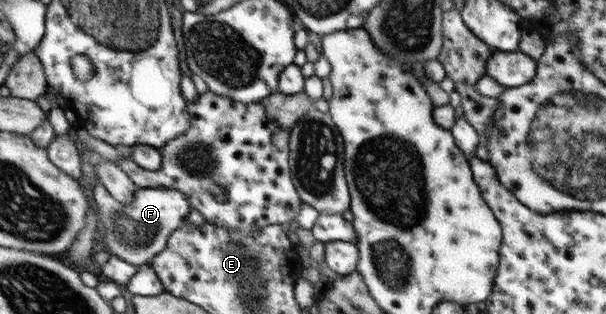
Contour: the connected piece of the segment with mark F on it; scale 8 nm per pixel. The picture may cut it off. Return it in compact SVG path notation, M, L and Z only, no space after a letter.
M99 180L99 186L90 194L93 198L95 214L105 228L105 237L102 242L106 244L104 250L111 255L129 261L136 267L148 265L158 252L161 252L171 233L177 226L181 226L183 218L192 210L187 202L187 196L178 190L158 186L157 188L136 187L134 199L130 203L117 200L104 184Z

